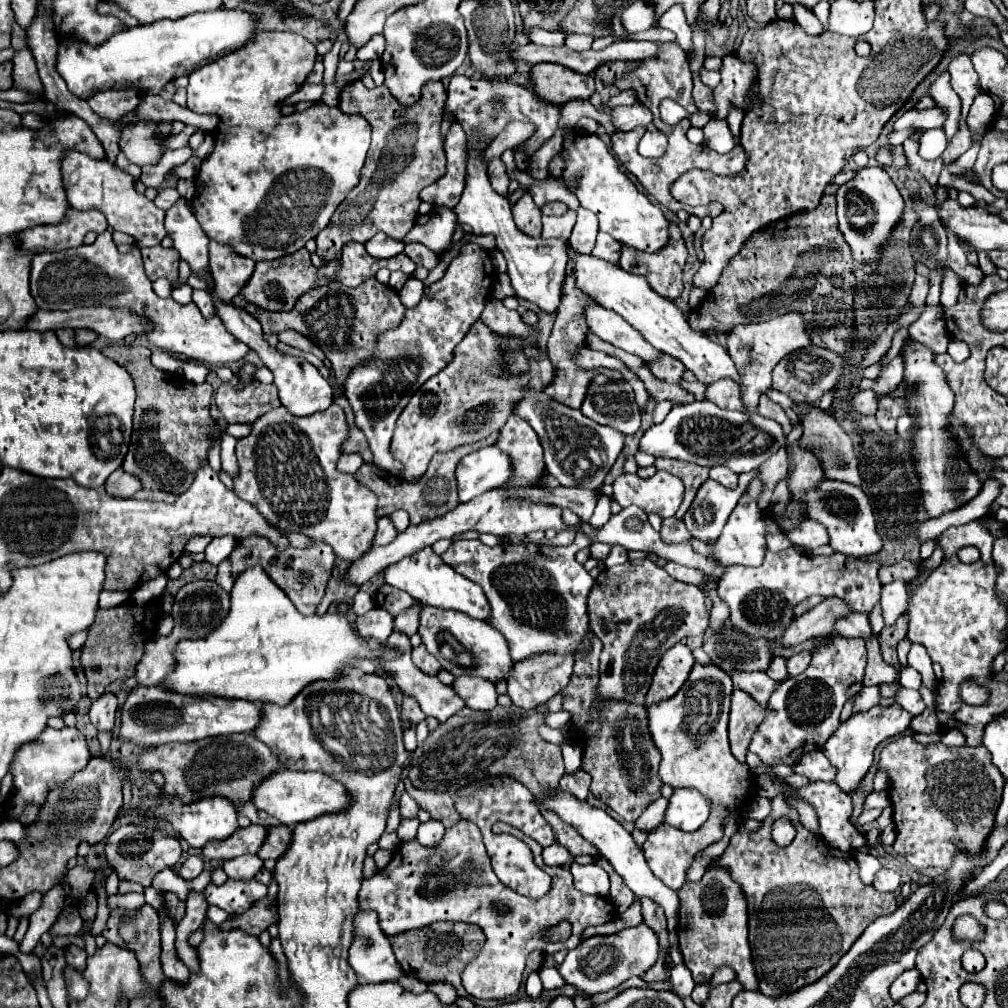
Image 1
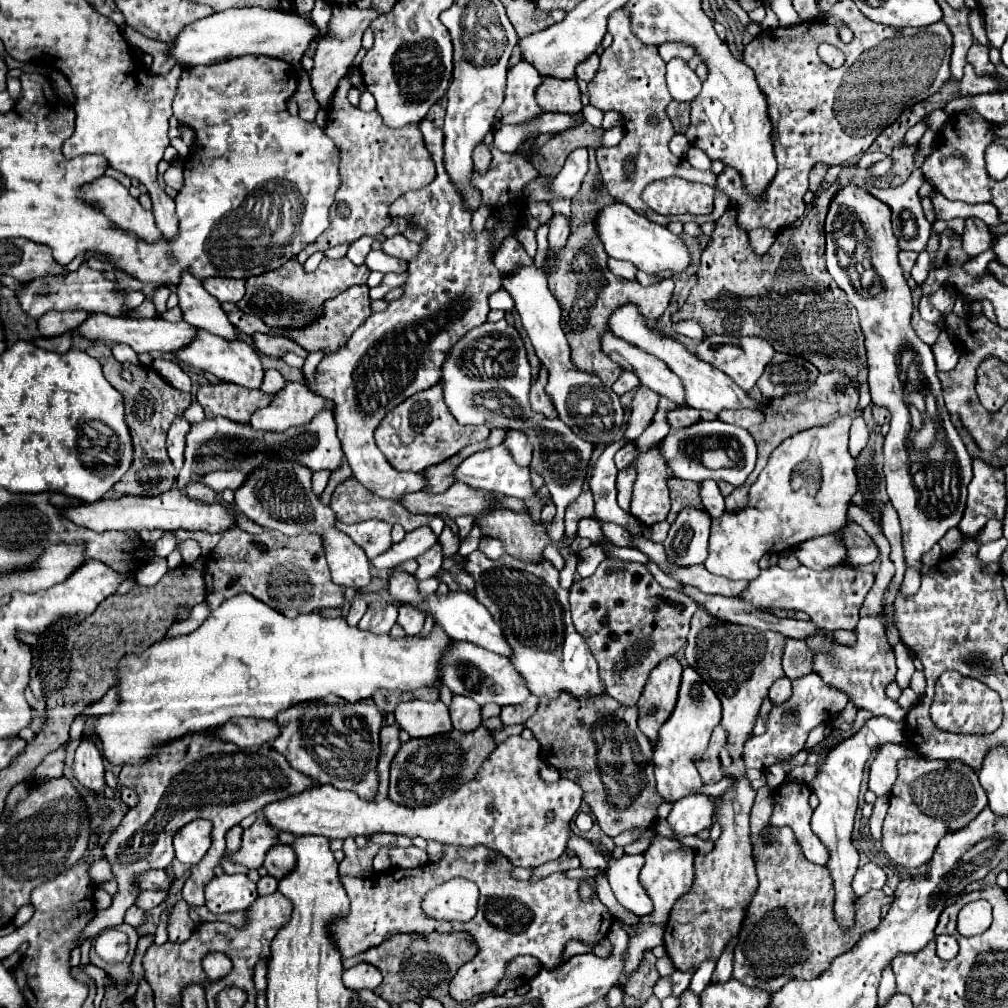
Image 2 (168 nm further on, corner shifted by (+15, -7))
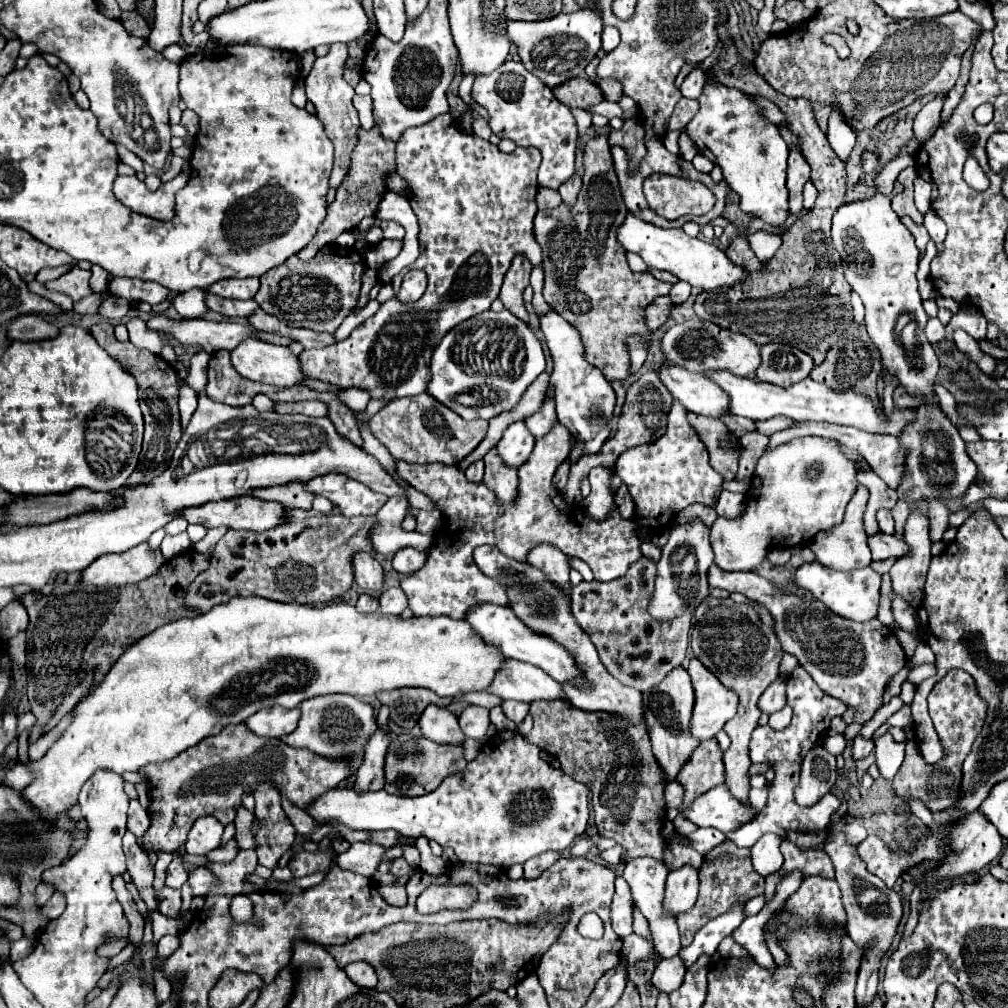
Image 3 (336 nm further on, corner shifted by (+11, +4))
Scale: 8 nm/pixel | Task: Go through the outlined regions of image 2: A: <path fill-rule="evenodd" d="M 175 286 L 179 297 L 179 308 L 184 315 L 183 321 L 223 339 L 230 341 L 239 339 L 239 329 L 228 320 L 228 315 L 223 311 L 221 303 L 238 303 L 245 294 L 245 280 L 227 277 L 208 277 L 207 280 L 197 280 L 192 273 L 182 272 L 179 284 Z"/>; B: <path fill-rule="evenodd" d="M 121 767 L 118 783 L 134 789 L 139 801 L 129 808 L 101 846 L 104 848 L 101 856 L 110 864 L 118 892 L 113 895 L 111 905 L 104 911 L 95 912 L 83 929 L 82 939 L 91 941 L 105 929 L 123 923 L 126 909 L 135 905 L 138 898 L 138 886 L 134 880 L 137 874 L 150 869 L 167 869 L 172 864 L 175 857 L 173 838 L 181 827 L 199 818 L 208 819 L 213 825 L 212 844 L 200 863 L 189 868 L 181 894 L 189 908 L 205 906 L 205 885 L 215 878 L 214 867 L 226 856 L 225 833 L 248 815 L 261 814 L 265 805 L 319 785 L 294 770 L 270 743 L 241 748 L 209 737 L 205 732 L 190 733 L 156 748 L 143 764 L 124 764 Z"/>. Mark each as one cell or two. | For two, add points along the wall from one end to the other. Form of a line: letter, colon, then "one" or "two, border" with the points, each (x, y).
A: two, border (201, 280), (201, 284), (220, 303)
B: one

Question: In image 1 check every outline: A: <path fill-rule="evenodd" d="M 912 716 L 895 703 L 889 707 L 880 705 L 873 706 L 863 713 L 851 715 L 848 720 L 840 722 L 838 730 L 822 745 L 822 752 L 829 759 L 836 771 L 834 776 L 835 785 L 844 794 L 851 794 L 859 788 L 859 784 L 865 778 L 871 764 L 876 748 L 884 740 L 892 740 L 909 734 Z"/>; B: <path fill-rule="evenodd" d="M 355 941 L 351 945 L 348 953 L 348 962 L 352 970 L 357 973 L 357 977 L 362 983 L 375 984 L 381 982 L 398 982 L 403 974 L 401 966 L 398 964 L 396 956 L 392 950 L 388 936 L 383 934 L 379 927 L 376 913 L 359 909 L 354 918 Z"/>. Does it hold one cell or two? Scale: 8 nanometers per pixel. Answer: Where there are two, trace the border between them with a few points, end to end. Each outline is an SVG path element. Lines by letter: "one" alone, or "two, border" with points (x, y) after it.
A: one
B: one

